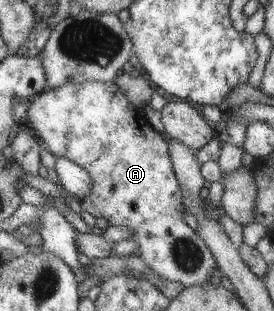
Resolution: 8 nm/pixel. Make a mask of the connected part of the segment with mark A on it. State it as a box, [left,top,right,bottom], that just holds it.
[19,82,217,287]

